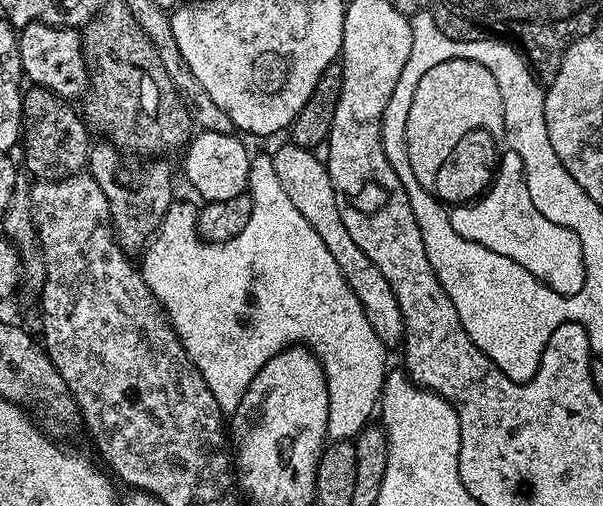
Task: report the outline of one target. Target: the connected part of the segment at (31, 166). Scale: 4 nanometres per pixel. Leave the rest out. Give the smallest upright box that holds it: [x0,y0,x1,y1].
[20,85,92,182]

